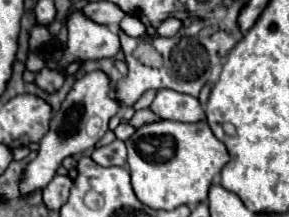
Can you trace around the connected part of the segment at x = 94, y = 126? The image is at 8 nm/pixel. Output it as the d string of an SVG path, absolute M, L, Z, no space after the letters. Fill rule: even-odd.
M93 70L71 86L61 108L51 118L49 132L39 144L37 158L25 168L25 182L21 182L21 186L25 186L25 194L29 194L29 190L45 188L55 176L63 158L85 152L87 148L93 148L99 138L103 138L103 134L109 130L109 120L121 110L119 100L113 98L115 90L115 84L103 70Z

